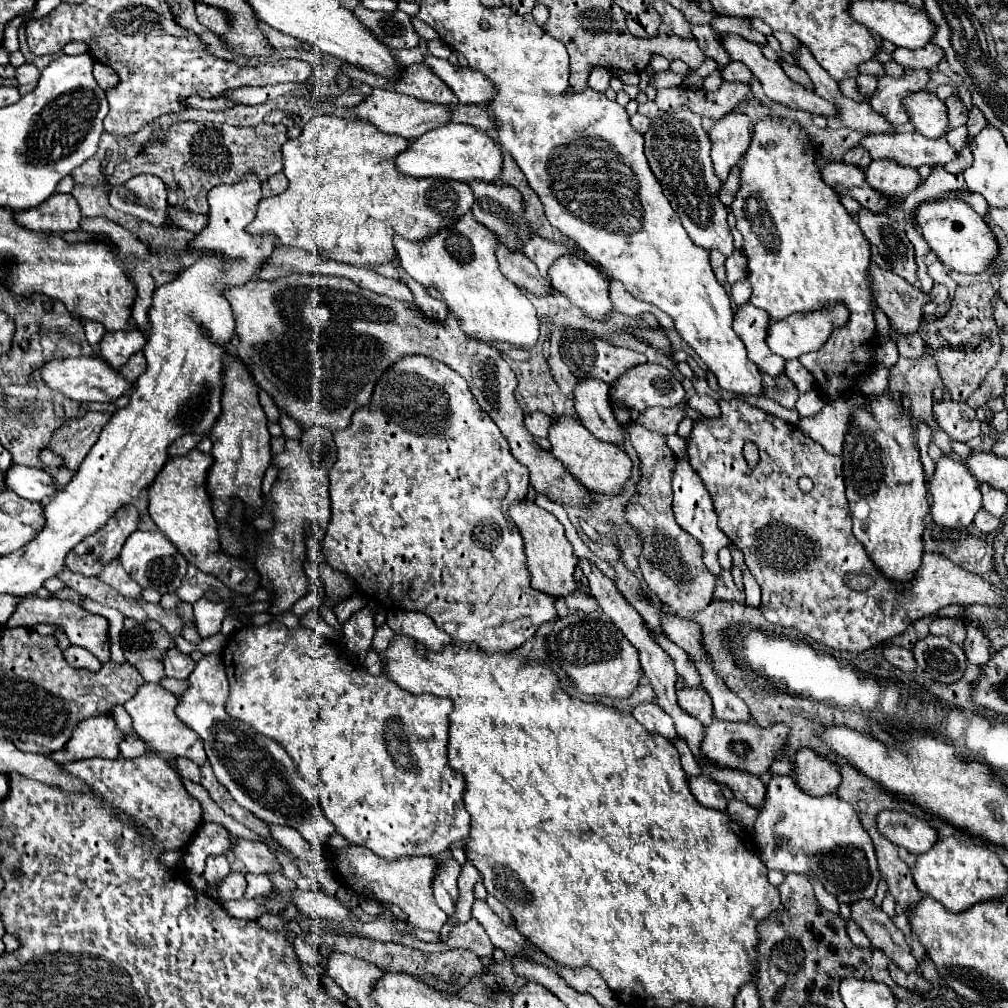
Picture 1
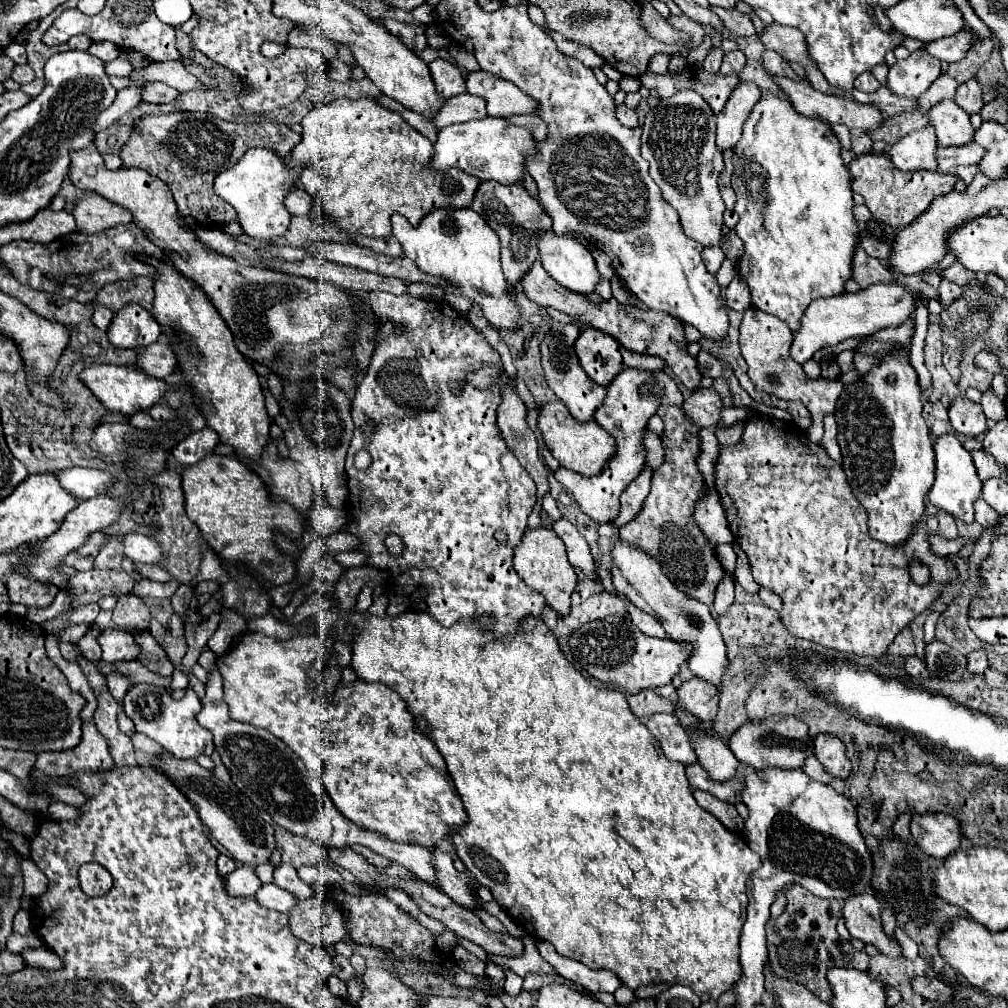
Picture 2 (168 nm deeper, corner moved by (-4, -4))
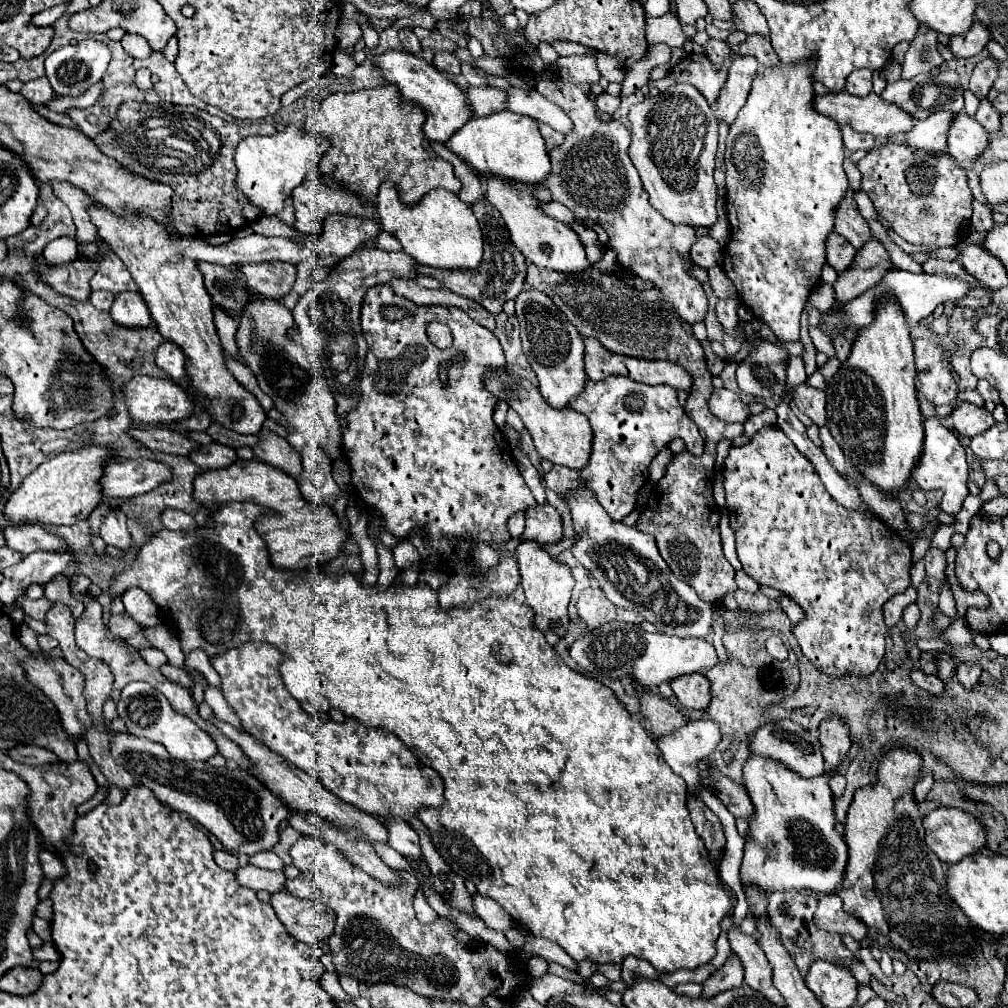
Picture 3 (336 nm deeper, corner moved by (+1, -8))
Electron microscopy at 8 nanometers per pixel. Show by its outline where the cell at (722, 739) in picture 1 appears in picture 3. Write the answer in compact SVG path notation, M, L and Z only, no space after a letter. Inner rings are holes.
M769 721L763 727L759 727L751 737L749 737L749 747L755 755L769 755L771 759L777 759L789 769L797 771L799 775L805 777L819 777L825 773L825 761L821 755L821 743L817 737L813 737L807 729L793 721Z

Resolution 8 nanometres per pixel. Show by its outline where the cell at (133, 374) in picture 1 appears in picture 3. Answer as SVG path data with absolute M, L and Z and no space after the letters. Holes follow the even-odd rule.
M169 341L163 343L155 351L155 359L157 359L157 367L161 367L173 379L181 379L187 375L187 369L185 369L187 355L183 353L181 347L177 347L177 343L169 343Z

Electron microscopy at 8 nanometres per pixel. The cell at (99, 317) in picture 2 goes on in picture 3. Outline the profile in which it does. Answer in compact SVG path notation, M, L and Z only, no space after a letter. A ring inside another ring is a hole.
M91 291L91 295L89 295L89 301L97 307L97 309L105 309L105 311L109 311L111 309L111 305L113 305L113 299L115 299L115 295L111 293L111 291Z

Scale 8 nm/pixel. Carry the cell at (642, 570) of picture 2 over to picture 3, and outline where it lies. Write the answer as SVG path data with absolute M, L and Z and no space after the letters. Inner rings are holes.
M577 487L569 491L563 501L571 511L573 529L577 533L577 541L571 547L571 553L591 573L591 577L599 581L599 587L613 605L641 613L645 619L653 621L659 631L669 635L709 635L715 605L701 601L687 583L681 583L671 573L659 555L653 535L643 533L637 527L629 527L621 521L613 521L597 503L595 493L589 487Z

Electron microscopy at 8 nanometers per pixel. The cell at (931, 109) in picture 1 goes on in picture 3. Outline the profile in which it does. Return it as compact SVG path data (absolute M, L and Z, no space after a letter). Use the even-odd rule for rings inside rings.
M959 113L949 129L947 151L957 159L961 165L969 165L981 157L981 153L989 145L989 133L967 113Z

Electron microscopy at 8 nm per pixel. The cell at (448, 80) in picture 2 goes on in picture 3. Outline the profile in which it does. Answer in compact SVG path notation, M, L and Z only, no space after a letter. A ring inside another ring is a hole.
M439 51L435 55L435 67L439 71L445 71L447 75L459 75L459 59L451 51Z

